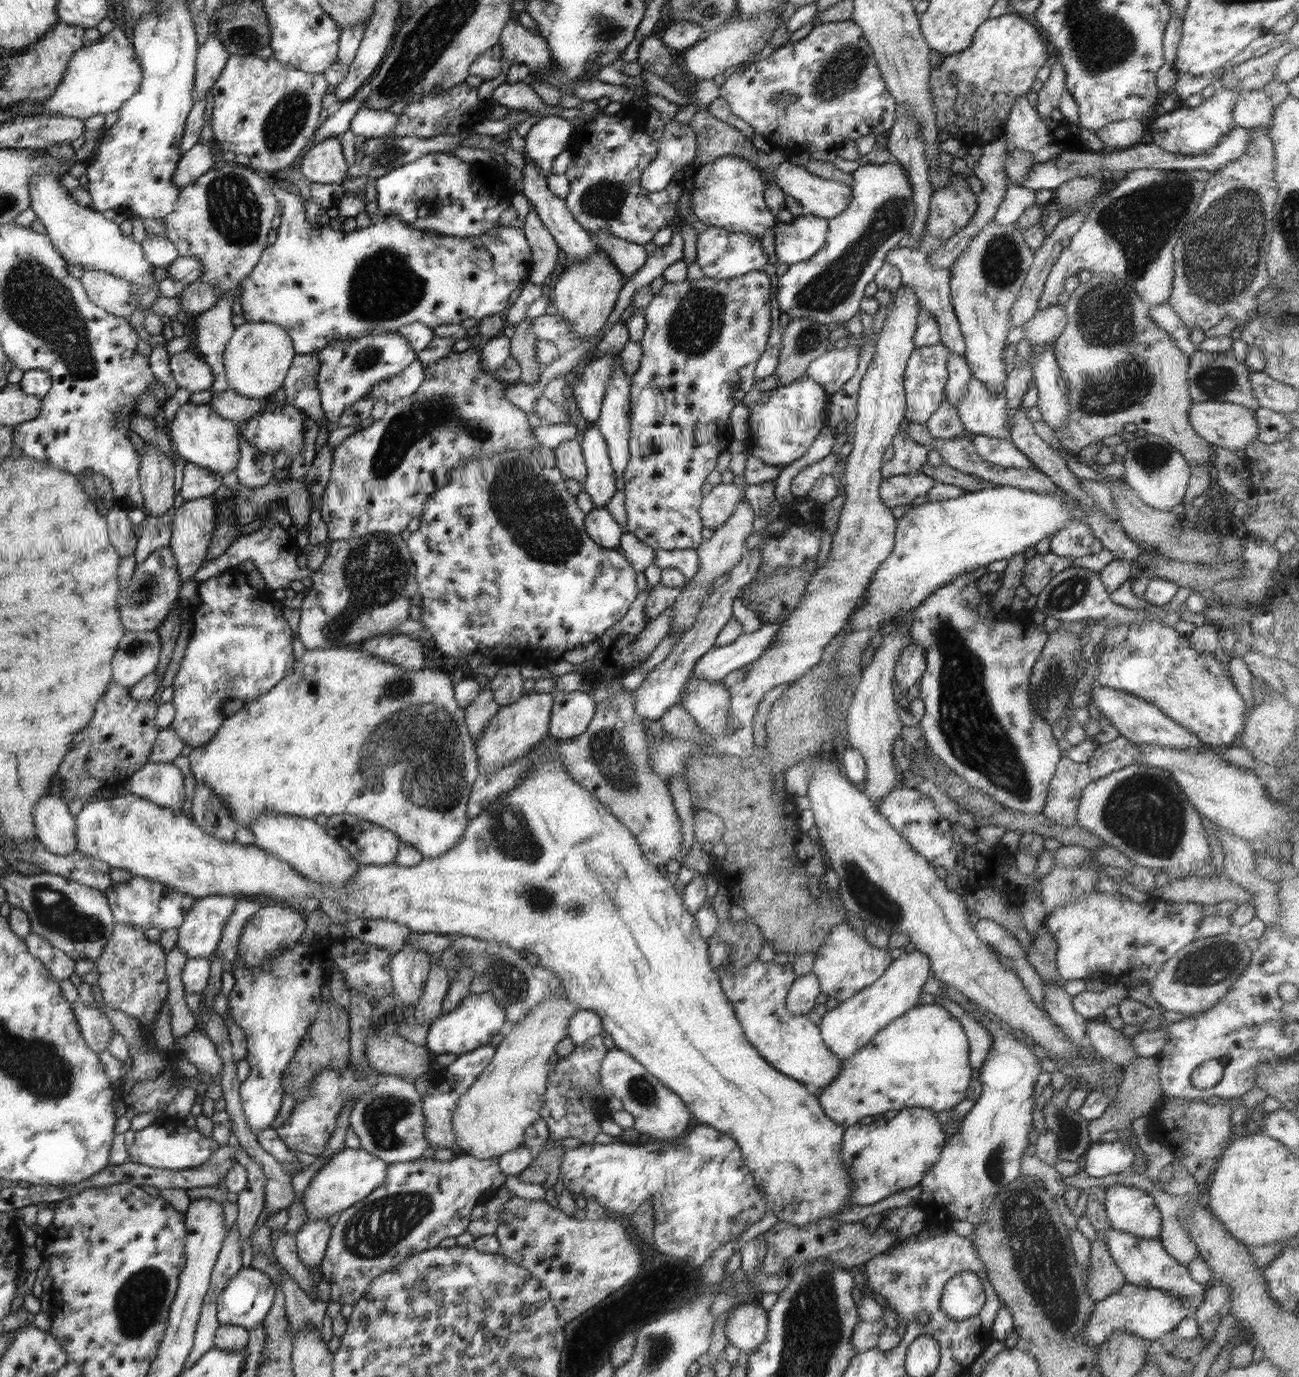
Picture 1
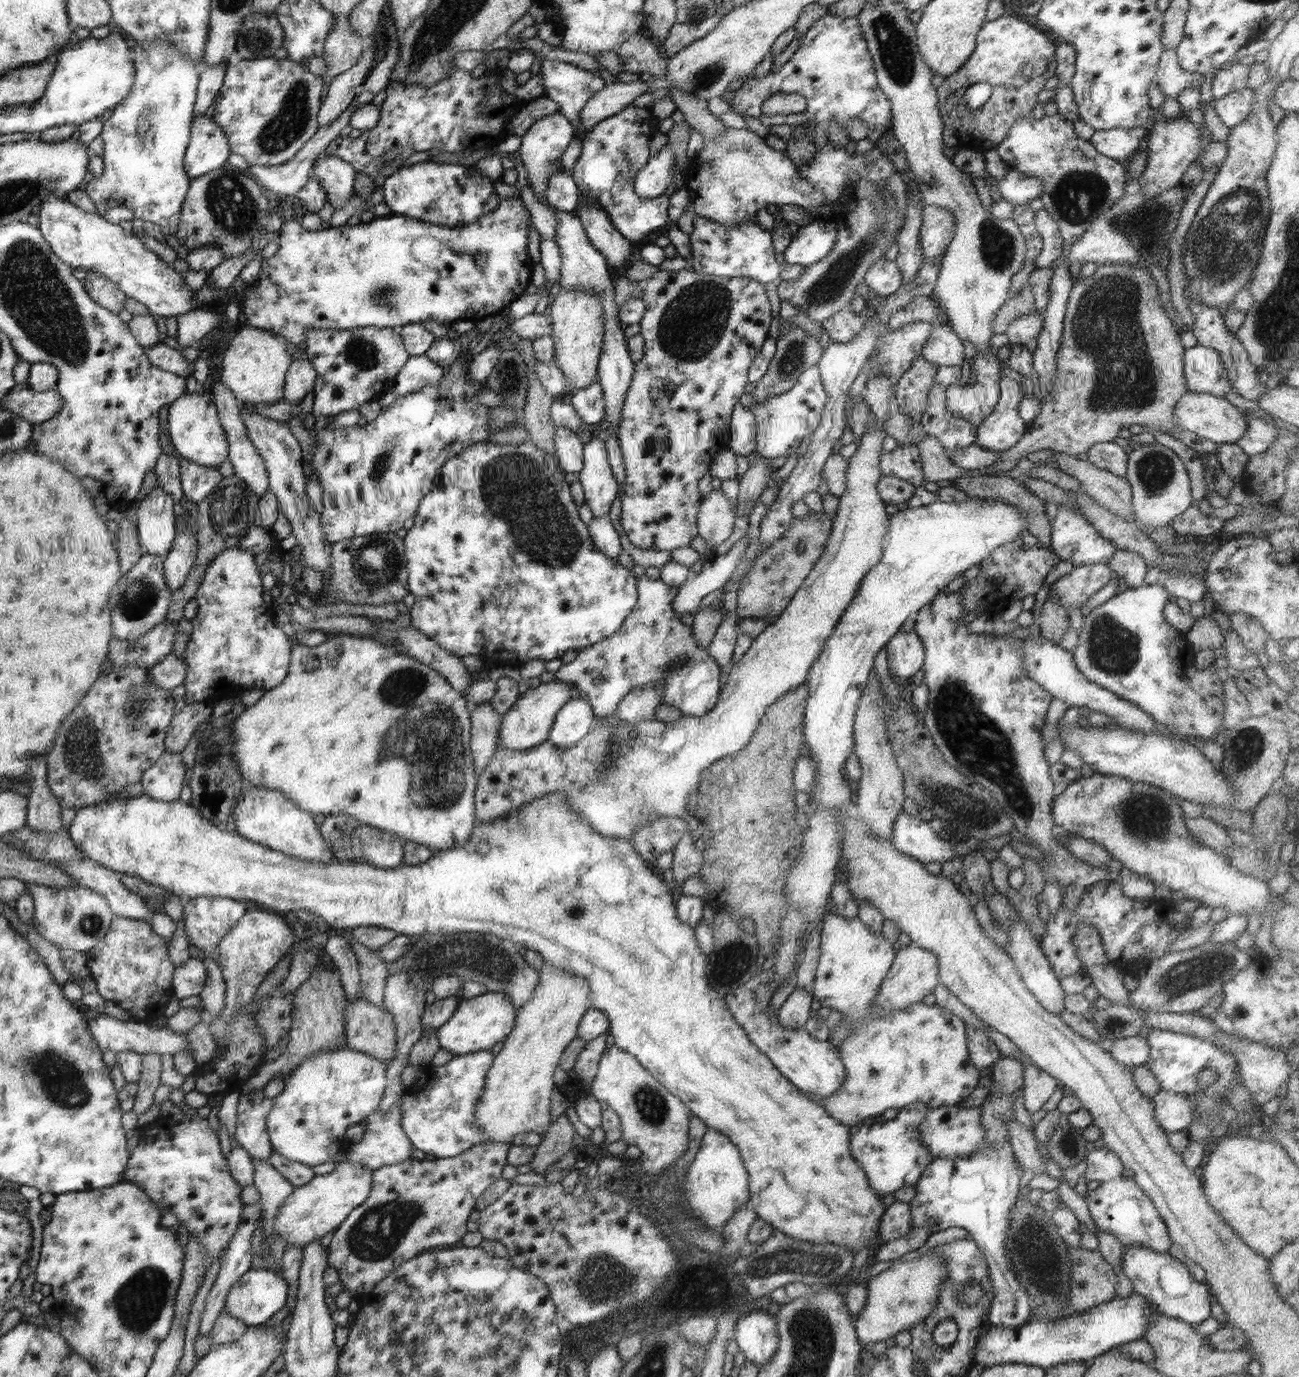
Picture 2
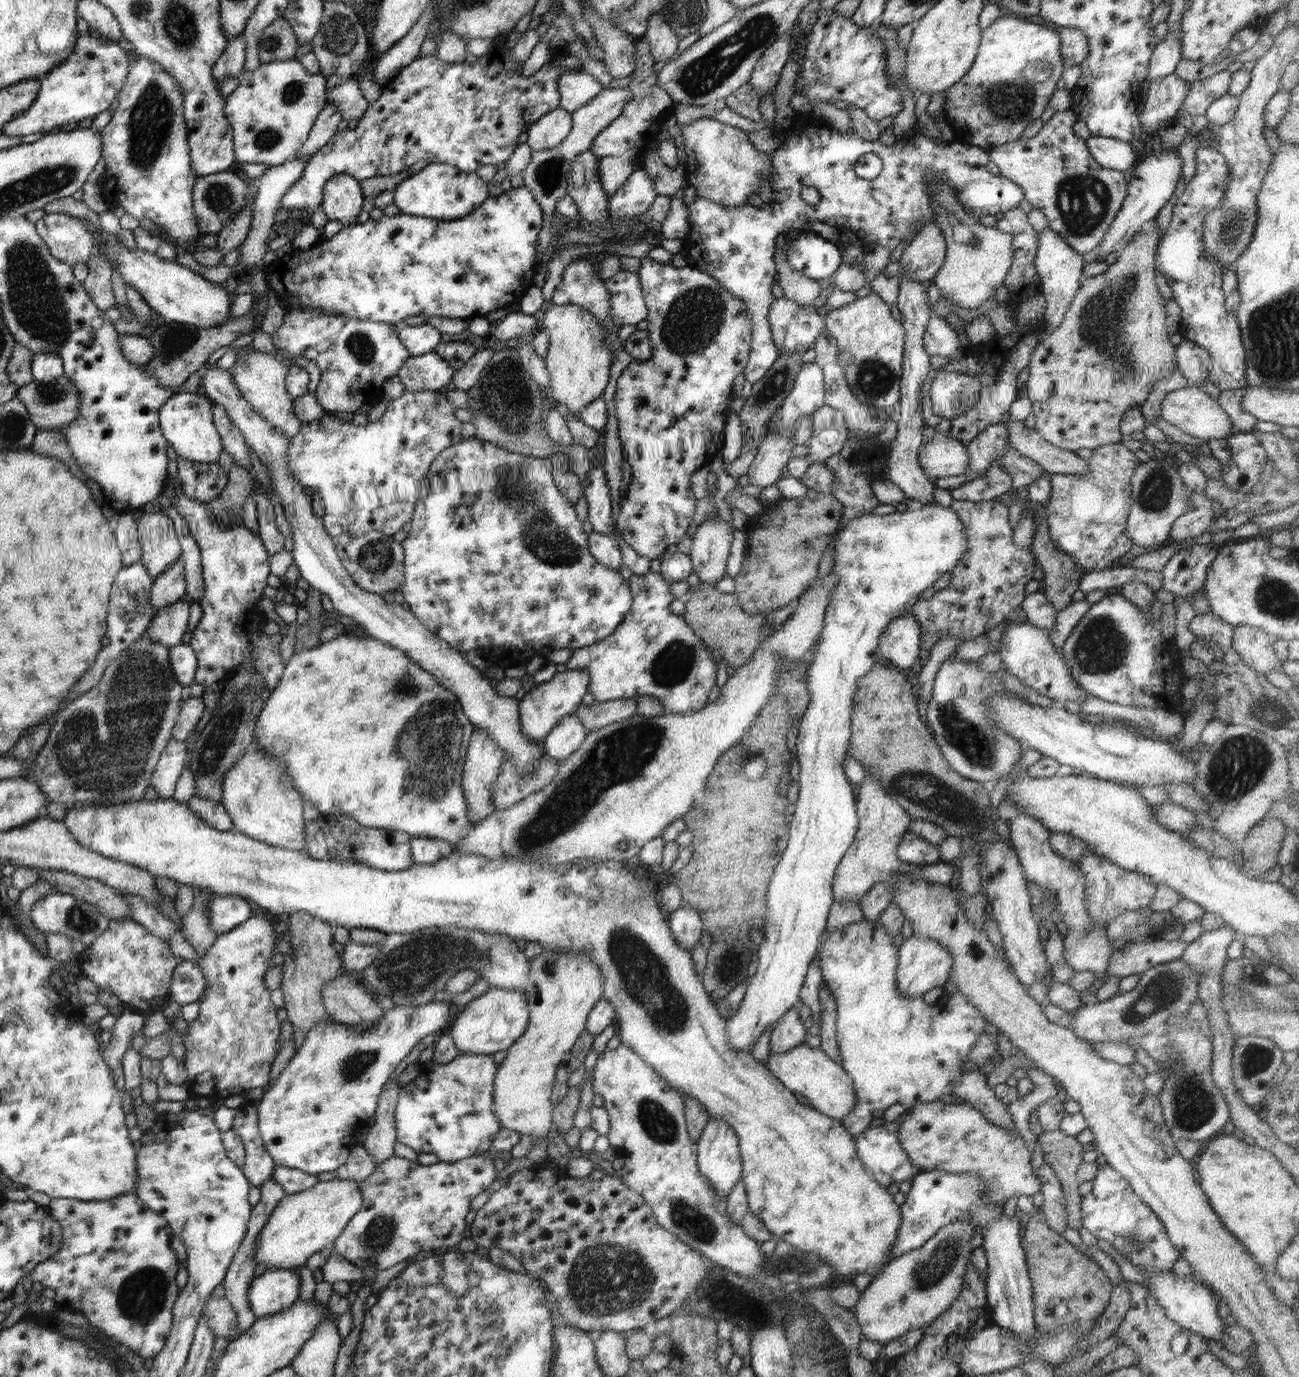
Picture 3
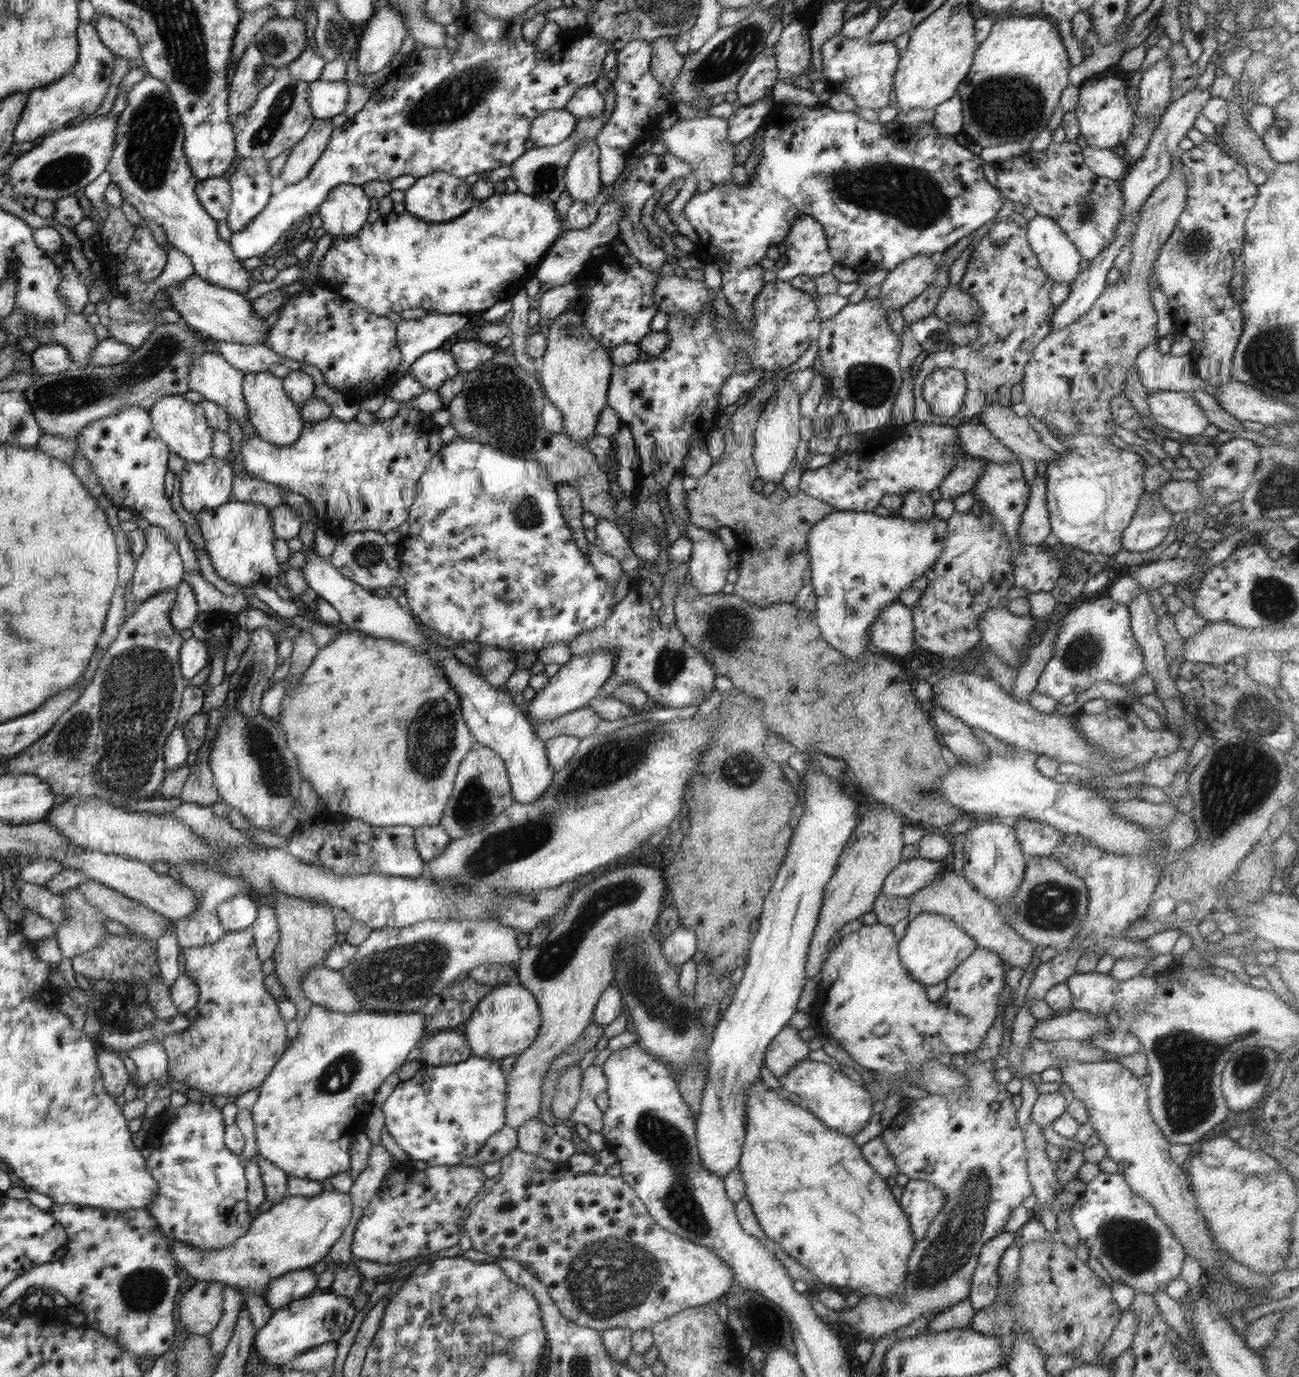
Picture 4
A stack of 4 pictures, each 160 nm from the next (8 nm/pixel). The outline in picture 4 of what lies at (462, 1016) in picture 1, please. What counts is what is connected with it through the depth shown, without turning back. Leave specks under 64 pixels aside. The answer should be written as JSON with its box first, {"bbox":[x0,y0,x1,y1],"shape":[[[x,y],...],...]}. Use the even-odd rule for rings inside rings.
{"bbox":[464,981,541,1061],"shape":[[[518,981],[493,987],[488,995],[474,1007],[464,1023],[464,1038],[472,1054],[480,1058],[500,1061],[506,1056],[518,1056],[536,1038],[541,1025],[541,1012],[528,989]]]}

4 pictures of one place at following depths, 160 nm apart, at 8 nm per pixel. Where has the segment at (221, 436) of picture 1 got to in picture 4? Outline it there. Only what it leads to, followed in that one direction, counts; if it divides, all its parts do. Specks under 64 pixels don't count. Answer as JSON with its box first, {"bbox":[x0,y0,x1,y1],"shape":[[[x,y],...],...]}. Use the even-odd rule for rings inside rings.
{"bbox":[149,395,213,462],"shape":[[[171,395],[156,402],[149,413],[157,434],[174,454],[187,462],[204,462],[211,457],[213,427],[205,418],[205,410],[200,403],[190,402],[184,395]]]}

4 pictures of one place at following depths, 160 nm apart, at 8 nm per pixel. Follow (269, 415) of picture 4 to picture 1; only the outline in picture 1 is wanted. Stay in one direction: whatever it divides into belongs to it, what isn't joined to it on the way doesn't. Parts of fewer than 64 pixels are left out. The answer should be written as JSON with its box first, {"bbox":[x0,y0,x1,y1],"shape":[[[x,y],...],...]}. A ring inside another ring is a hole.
{"bbox":[223,321,296,399],"shape":[[[246,321],[235,328],[224,349],[223,363],[230,390],[250,399],[272,399],[285,383],[296,356],[293,339],[284,327],[269,322]]]}

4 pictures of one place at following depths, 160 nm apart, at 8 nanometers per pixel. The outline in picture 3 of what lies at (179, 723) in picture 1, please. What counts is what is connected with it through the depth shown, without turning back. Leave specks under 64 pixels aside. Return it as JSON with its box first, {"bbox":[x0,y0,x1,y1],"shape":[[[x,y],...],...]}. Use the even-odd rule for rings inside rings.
{"bbox":[171,480,286,691],"shape":[[[171,480],[174,488],[173,508],[189,526],[191,535],[201,550],[203,595],[198,600],[202,617],[192,631],[190,646],[197,657],[194,683],[206,688],[214,682],[232,678],[244,660],[252,657],[256,673],[272,691],[282,680],[286,670],[286,650],[282,650],[284,636],[269,635],[261,631],[266,620],[256,603],[266,598],[266,587],[270,586],[269,556],[257,532],[244,524],[221,526],[206,509],[206,504],[189,497],[178,483]]]}

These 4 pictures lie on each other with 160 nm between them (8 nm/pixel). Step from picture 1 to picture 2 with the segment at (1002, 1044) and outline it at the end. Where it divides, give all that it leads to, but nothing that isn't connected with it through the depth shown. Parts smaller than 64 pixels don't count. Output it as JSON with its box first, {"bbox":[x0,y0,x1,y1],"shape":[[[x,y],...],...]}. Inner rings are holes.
{"bbox":[873,1055,1035,1327],"shape":[[[1001,1055],[991,1066],[992,1075],[987,1079],[992,1083],[990,1093],[980,1106],[980,1122],[986,1131],[989,1145],[963,1157],[935,1158],[928,1164],[918,1182],[914,1185],[914,1198],[908,1202],[912,1213],[910,1234],[886,1242],[873,1250],[877,1262],[900,1258],[903,1254],[922,1246],[929,1236],[940,1230],[958,1226],[970,1234],[978,1243],[989,1266],[989,1277],[993,1286],[993,1297],[989,1310],[991,1326],[1019,1327],[1033,1320],[1031,1304],[1035,1303],[1016,1280],[1013,1266],[1007,1257],[1005,1240],[1010,1222],[1010,1210],[1020,1196],[1019,1185],[1022,1172],[1017,1165],[1006,1130],[1005,1120],[1014,1117],[1012,1102],[1014,1092],[1024,1084],[1024,1067],[1016,1058]]]}

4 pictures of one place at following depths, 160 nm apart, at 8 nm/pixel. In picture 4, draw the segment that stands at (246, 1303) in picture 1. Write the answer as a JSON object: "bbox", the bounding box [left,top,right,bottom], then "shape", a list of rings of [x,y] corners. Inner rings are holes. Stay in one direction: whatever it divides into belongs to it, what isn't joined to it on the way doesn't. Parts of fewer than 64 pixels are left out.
{"bbox":[263,1269,317,1309],"shape":[[[310,1269],[287,1272],[269,1282],[263,1299],[272,1309],[288,1307],[295,1300],[307,1297],[317,1289],[317,1276]]]}

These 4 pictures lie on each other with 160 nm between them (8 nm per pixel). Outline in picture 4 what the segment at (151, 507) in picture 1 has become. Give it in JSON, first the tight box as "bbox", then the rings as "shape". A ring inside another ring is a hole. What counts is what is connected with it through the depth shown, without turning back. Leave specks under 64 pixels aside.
{"bbox":[131,525,185,604],"shape":[[[149,525],[143,531],[146,548],[135,562],[135,571],[131,578],[133,584],[131,593],[133,594],[133,599],[139,604],[167,588],[178,586],[183,581],[185,571],[177,546],[171,540],[168,540],[164,527]]]}

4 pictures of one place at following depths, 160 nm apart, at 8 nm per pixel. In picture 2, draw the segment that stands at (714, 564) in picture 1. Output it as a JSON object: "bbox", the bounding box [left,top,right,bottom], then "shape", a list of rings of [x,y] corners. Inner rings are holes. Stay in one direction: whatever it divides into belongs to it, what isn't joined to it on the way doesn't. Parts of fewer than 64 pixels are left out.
{"bbox":[735,457,778,517],"shape":[[[762,457],[762,461],[750,466],[742,475],[739,480],[739,493],[735,499],[738,503],[735,517],[749,515],[749,510],[753,509],[764,489],[768,488],[770,477],[778,470],[770,467],[771,460]]]}

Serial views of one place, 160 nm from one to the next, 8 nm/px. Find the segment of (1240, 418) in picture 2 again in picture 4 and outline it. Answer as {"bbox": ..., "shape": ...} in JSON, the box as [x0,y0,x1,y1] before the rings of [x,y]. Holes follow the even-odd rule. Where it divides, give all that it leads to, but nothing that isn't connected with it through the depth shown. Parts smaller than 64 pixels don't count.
{"bbox":[1146,391,1211,438],"shape":[[[1158,391],[1148,395],[1146,402],[1156,423],[1189,438],[1200,437],[1211,425],[1190,393]]]}

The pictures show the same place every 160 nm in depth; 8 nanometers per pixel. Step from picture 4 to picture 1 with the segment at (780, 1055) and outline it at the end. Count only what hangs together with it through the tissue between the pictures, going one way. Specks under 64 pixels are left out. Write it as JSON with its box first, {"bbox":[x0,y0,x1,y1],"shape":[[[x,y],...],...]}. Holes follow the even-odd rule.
{"bbox":[786,972,820,1015],"shape":[[[810,972],[797,976],[786,998],[787,1009],[795,1015],[806,1015],[816,1005],[816,998],[820,996],[818,977]]]}

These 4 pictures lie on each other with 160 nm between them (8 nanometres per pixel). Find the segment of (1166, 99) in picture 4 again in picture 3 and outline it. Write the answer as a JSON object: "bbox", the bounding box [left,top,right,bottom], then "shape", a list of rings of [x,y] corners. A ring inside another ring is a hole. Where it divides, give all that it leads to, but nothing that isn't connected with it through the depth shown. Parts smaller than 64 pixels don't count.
{"bbox":[1147,30,1183,82],"shape":[[[1169,30],[1166,40],[1155,45],[1149,62],[1147,79],[1150,82],[1175,72],[1178,62],[1183,58],[1180,42],[1178,35]]]}

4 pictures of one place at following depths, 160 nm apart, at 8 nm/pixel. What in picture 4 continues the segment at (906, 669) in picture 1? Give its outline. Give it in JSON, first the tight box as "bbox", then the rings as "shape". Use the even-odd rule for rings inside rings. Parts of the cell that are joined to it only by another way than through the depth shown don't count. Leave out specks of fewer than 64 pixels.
{"bbox":[869,600,914,657],"shape":[[[900,600],[885,606],[869,630],[869,640],[888,657],[904,657],[914,648],[914,619],[911,607]]]}

